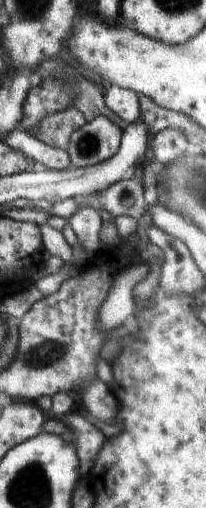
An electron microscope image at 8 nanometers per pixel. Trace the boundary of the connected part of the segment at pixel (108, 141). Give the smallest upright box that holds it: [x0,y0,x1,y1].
[66,117,122,168]

